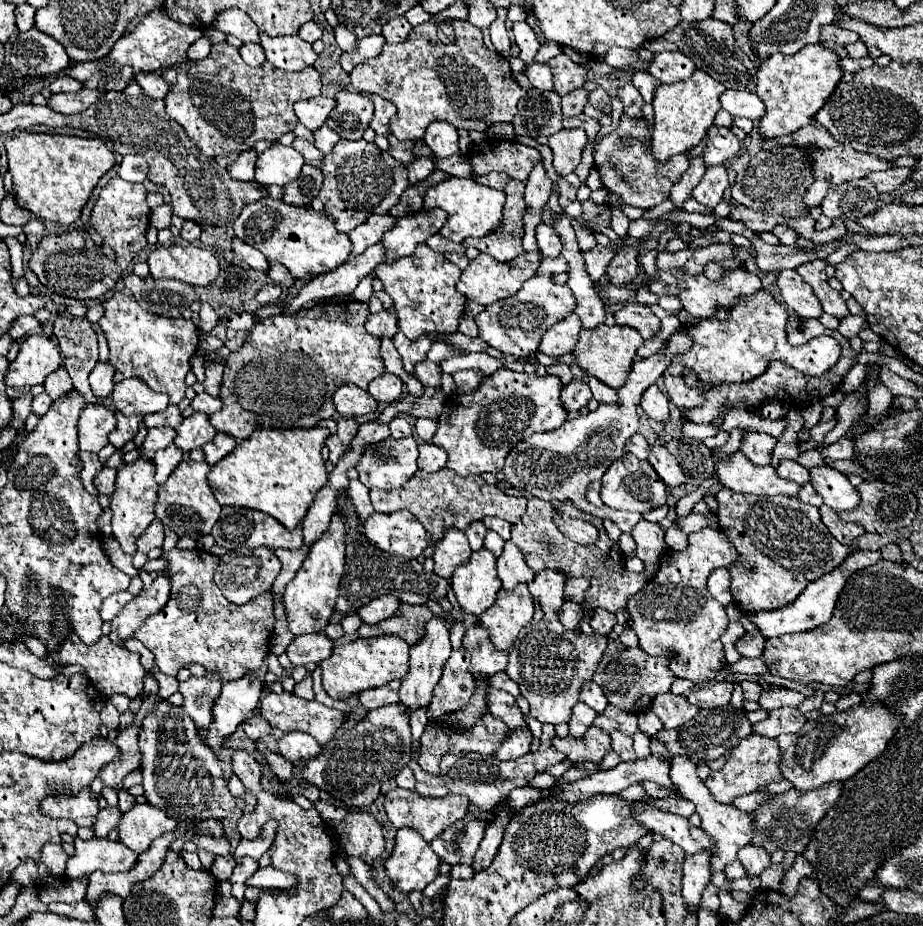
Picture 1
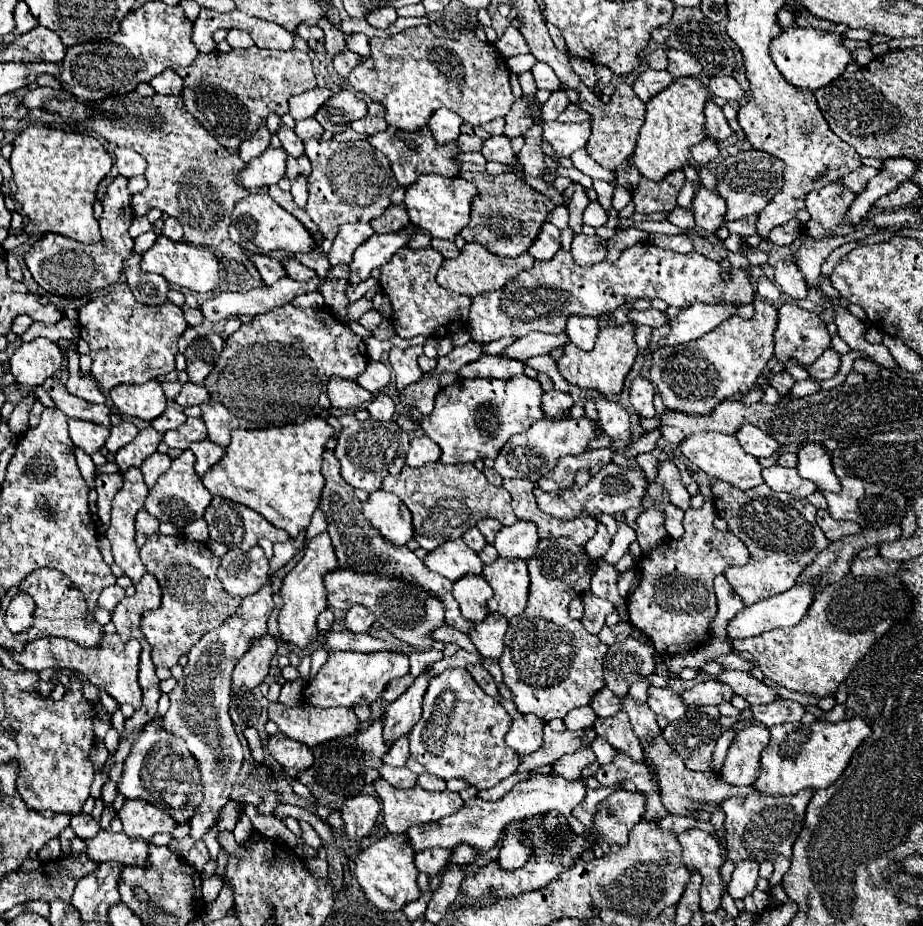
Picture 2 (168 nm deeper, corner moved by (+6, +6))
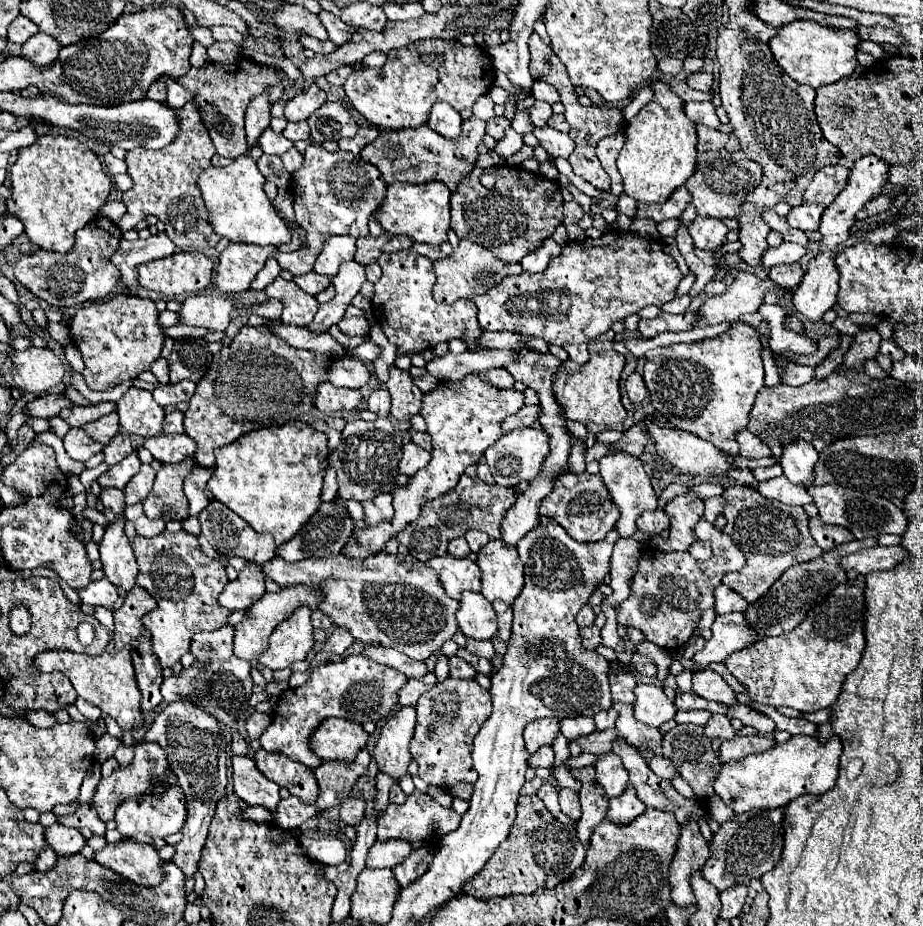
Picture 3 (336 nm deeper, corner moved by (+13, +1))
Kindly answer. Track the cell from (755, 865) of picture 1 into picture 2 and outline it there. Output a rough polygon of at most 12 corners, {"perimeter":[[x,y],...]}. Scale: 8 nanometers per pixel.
{"perimeter":[[740,860],[728,894],[744,898],[758,882],[758,862]]}

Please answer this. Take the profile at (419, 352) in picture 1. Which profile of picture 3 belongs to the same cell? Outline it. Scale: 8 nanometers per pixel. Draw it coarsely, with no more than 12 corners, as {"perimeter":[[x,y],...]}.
{"perimeter":[[391,365],[385,383],[391,417],[409,421],[421,411],[423,393],[407,371]]}

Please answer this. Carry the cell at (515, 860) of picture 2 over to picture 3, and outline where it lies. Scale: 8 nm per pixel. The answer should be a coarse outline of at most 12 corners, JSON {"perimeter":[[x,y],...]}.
{"perimeter":[[519,797],[511,833],[463,885],[475,899],[555,889],[583,865],[577,831]]}

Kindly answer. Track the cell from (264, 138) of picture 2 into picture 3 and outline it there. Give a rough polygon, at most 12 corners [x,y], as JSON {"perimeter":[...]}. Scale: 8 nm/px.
{"perimeter":[[267,93],[251,99],[245,113],[247,143],[269,127],[271,101]]}

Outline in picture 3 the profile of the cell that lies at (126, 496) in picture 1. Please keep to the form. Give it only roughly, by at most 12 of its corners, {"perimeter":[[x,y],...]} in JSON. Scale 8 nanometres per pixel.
{"perimeter":[[125,517],[105,529],[103,573],[129,593],[139,569],[123,533]]}

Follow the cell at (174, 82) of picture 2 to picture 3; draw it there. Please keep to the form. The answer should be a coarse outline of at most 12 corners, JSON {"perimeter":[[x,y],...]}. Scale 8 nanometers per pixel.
{"perimeter":[[167,81],[167,105],[181,109],[195,93]]}

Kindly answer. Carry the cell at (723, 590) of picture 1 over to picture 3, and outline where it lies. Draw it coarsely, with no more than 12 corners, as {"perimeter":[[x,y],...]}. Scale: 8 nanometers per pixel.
{"perimeter":[[725,585],[715,589],[715,609],[719,615],[747,607],[739,593]]}

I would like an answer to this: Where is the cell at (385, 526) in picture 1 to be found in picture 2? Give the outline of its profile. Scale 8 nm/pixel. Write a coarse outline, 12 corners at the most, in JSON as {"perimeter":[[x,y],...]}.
{"perimeter":[[388,492],[362,502],[366,520],[394,546],[414,538],[412,514]]}

